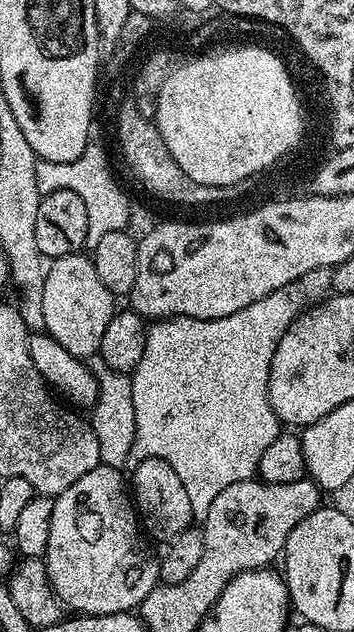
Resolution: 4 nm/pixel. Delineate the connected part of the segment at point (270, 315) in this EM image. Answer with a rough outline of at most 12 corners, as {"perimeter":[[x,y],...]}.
{"perimeter":[[316,267],[227,318],[148,325],[128,463],[179,474],[194,521],[279,435],[279,338]]}

